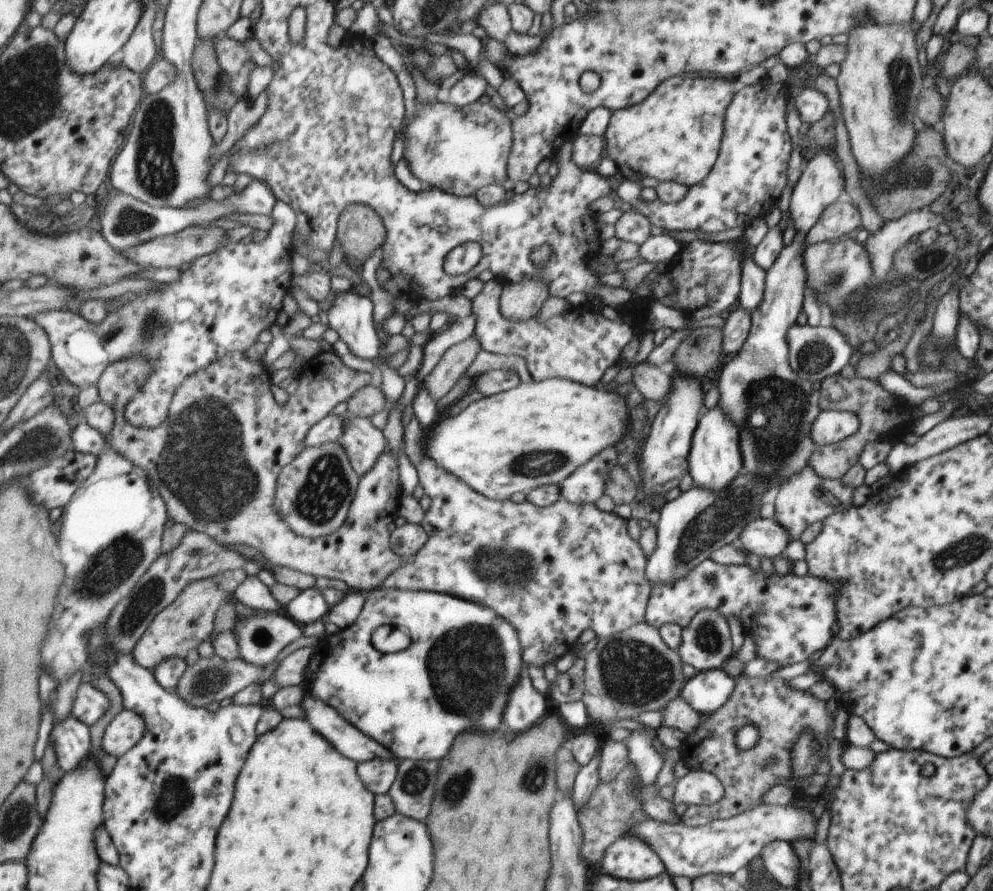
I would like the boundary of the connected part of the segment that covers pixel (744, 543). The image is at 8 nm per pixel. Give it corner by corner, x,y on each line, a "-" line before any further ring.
760,517
746,524
745,531
736,541
736,545
756,556
772,559
778,554
782,555
791,541
790,534
782,528
782,524
778,524
775,519

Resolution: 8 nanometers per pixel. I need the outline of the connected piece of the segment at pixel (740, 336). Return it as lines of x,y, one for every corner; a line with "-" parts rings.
741,305
734,308
734,312
730,312
730,316
726,316
723,326
724,340
722,350
724,354
738,354
742,344
746,342
746,338
750,334
751,316
750,311

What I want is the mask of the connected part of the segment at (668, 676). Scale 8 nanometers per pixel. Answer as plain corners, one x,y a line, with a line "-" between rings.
646,621
617,635
599,637
594,649
584,656
585,658
585,690
582,702
588,712
590,722
599,722
609,725
614,720
636,720
642,712
659,711
678,697
687,678
682,676
680,653
671,649
662,640
660,630

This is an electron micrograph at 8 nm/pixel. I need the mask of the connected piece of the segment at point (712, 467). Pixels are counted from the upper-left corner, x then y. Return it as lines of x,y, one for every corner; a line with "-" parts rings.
718,406
702,416
702,422
698,422
697,428
698,432
693,435
692,450
689,452
687,472
692,476
693,486
714,488
714,492
720,492
737,478
744,466
744,456
740,456
738,448
738,428
730,420
726,420

